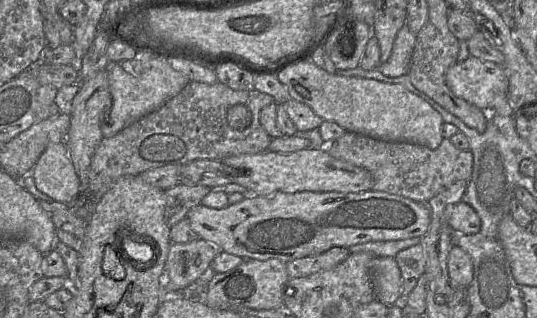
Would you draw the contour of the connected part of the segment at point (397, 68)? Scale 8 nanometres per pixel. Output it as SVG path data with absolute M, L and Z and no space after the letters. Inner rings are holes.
M405 24L398 32L389 59L378 66L378 70L387 77L399 77L409 71L410 62L417 35Z

